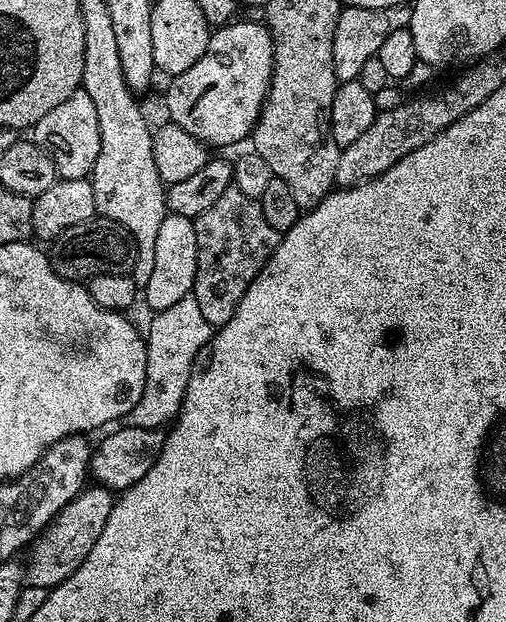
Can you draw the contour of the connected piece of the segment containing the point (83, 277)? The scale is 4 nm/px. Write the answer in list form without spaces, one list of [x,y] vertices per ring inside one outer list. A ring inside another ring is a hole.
[[[96,216],[76,228],[68,228],[62,235],[49,243],[50,267],[72,282],[85,283],[92,276],[101,274],[125,274],[134,264],[134,241],[121,226],[107,218]]]

